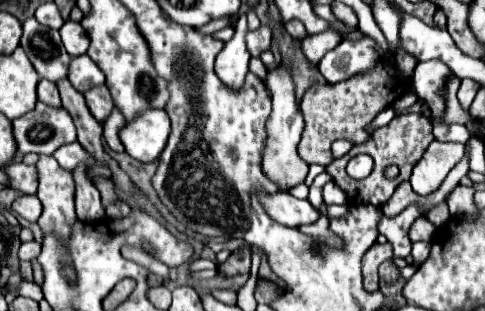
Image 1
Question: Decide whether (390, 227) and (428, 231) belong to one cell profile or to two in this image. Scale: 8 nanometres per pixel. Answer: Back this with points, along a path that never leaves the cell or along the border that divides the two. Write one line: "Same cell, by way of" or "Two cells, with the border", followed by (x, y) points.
Two cells, with the border (413, 243), (408, 236), (409, 225), (412, 225), (413, 221), (416, 221), (421, 215), (423, 215)

